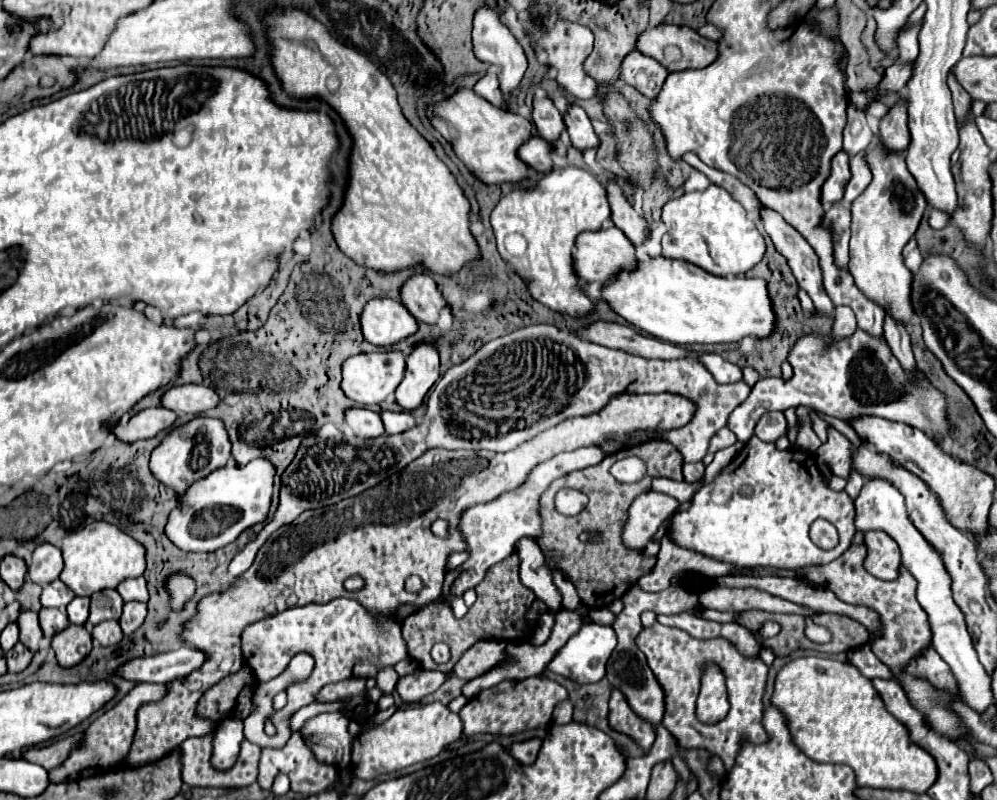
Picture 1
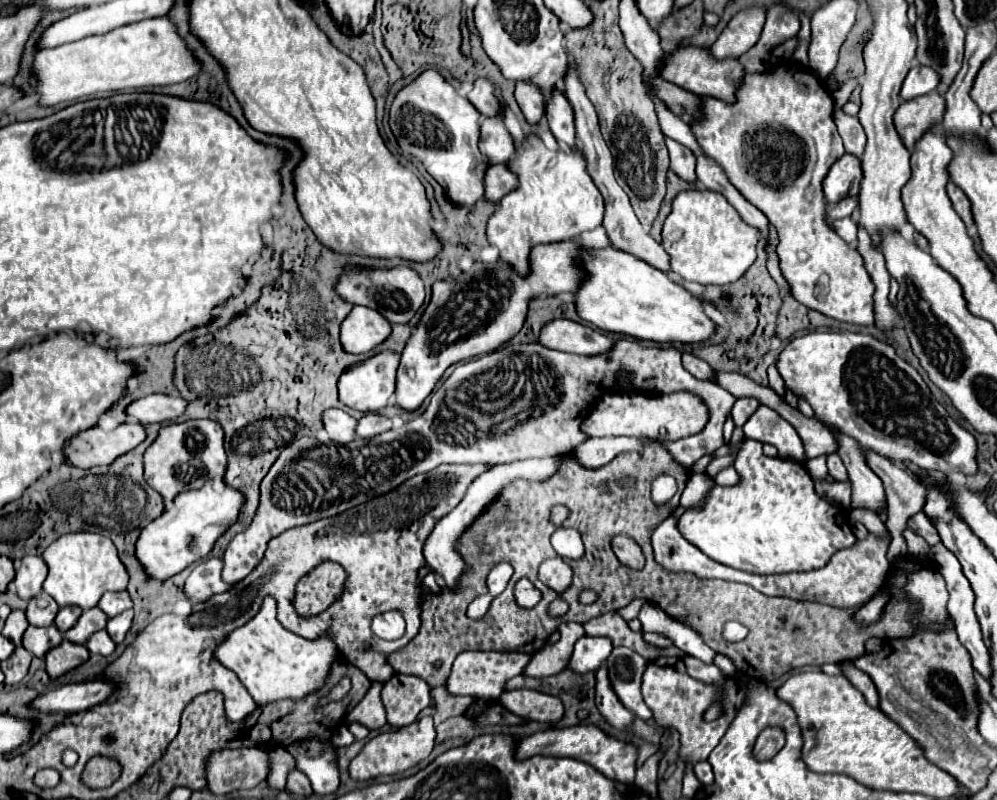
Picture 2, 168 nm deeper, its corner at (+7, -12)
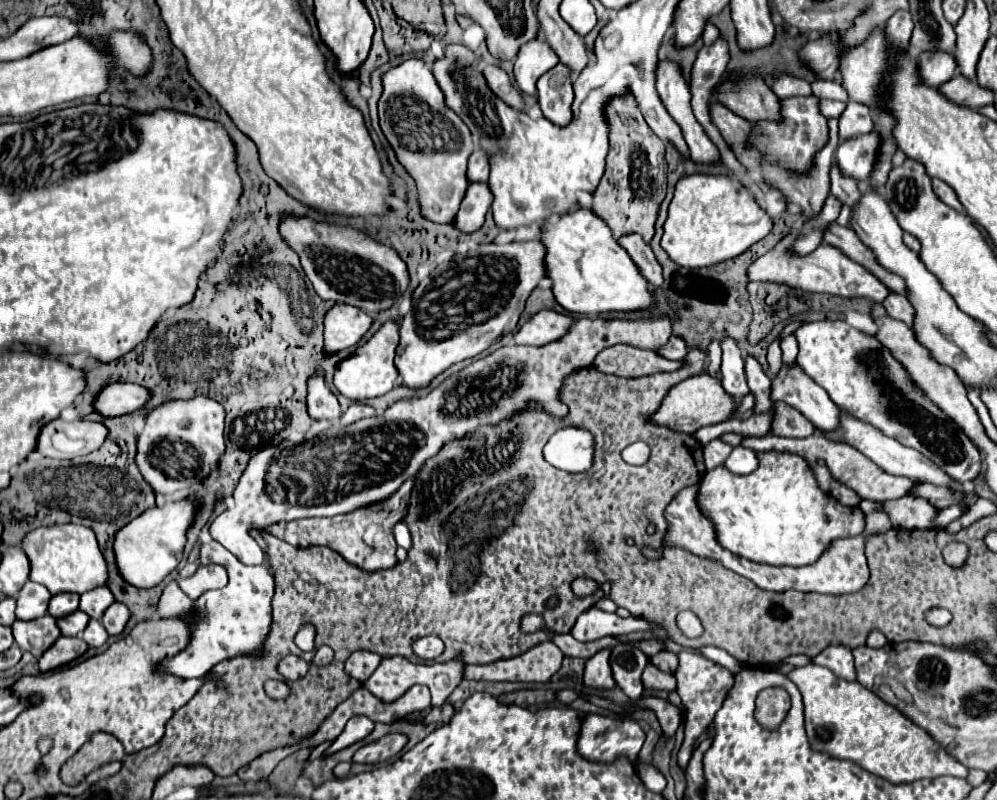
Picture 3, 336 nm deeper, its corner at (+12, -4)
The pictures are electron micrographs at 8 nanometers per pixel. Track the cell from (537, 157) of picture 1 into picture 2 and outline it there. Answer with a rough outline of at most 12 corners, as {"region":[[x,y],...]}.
{"region":[[494,165],[484,177],[484,199],[500,203],[518,187],[506,165]]}

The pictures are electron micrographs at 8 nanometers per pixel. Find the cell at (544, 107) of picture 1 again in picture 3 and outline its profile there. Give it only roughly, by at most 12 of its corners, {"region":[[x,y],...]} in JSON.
{"region":[[547,41],[519,49],[513,75],[525,95],[535,97],[537,79],[559,63]]}

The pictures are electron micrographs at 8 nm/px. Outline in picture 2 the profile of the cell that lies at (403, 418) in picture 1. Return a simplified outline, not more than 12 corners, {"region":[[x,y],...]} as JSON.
{"region":[[366,413],[356,425],[358,437],[374,437],[392,423],[378,413]]}

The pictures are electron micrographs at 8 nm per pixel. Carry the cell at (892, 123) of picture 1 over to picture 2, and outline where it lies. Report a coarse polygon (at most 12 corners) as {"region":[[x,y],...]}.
{"region":[[932,91],[902,101],[894,115],[910,149],[942,125],[944,97]]}

